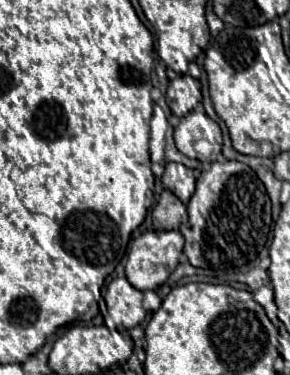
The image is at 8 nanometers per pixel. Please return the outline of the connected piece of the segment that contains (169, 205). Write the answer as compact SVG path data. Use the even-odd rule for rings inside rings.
M163 191L159 203L153 209L153 229L155 231L175 231L187 221L187 207L169 191Z

